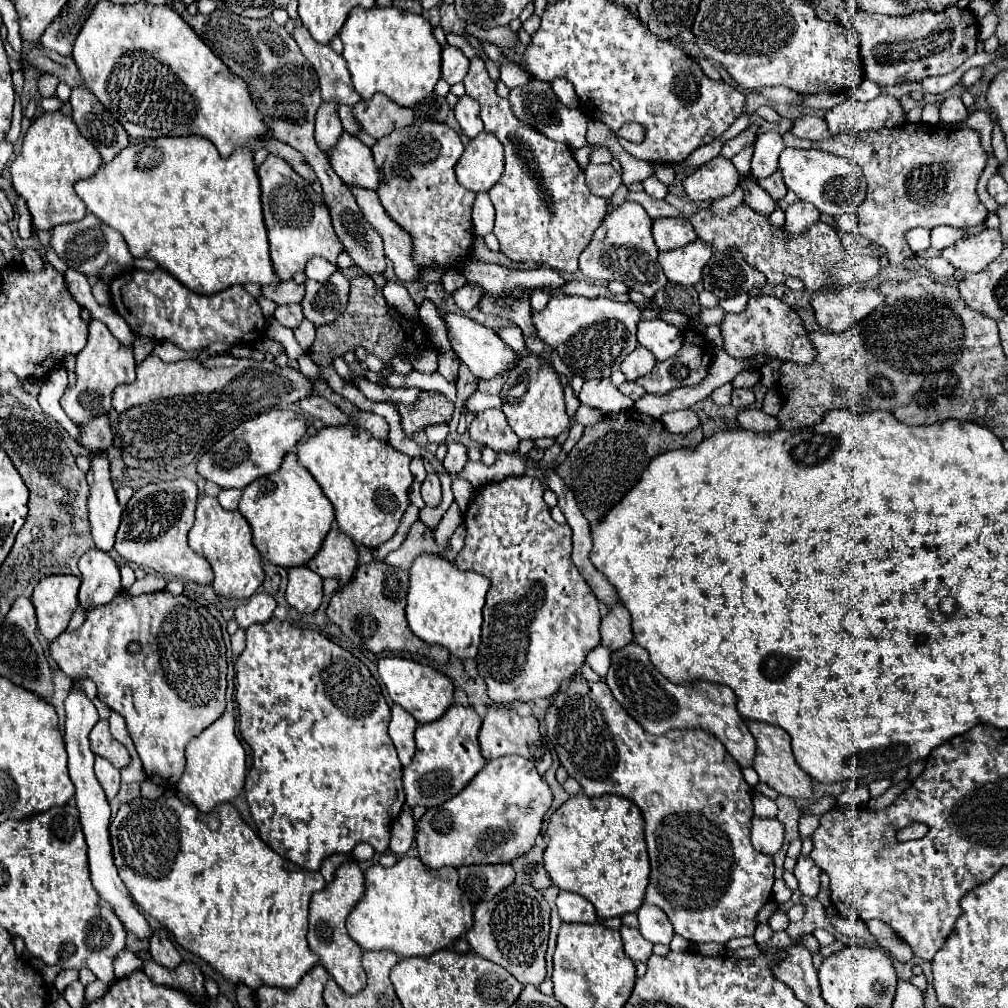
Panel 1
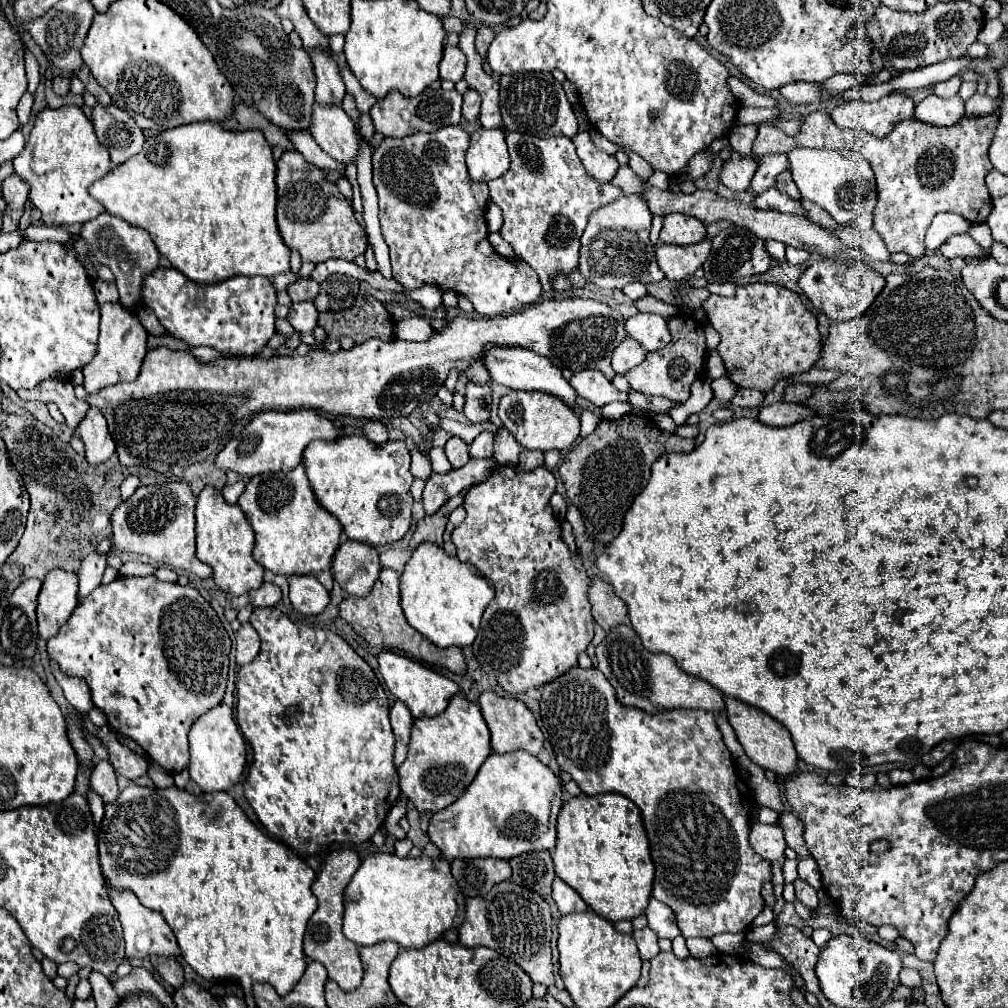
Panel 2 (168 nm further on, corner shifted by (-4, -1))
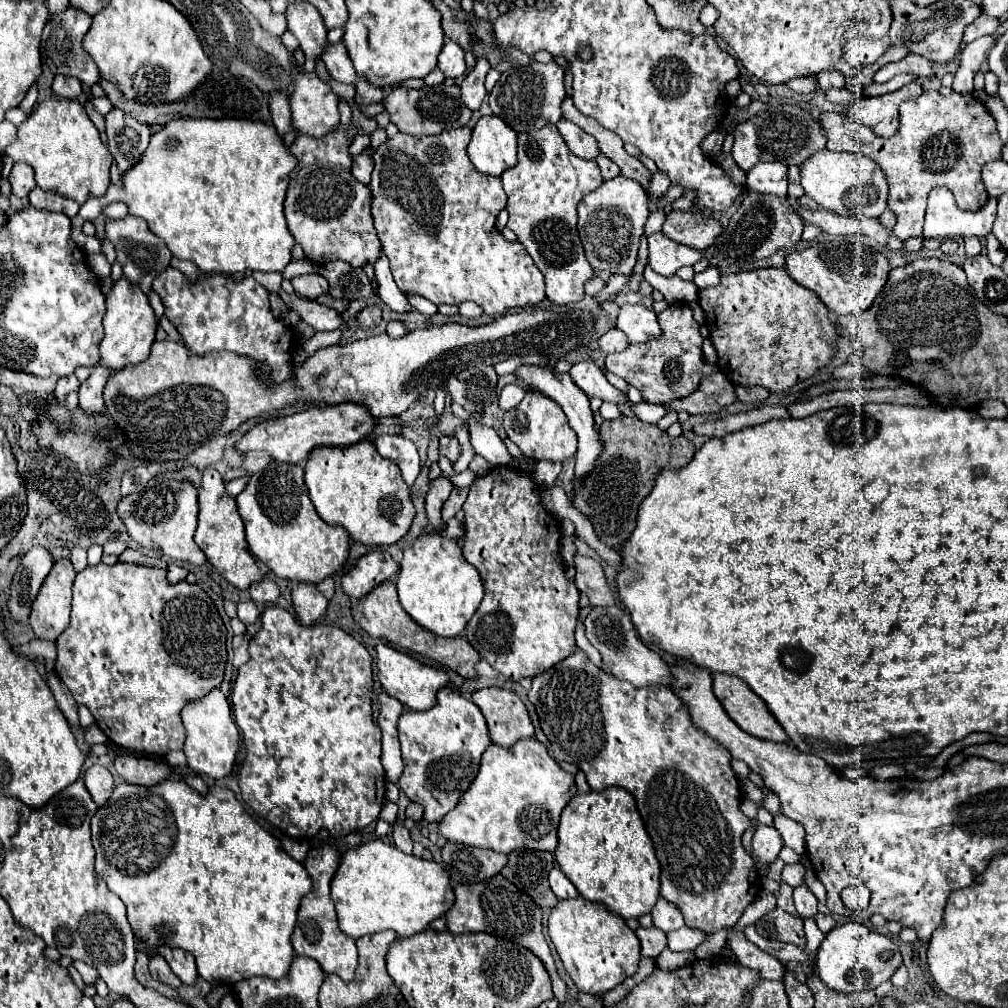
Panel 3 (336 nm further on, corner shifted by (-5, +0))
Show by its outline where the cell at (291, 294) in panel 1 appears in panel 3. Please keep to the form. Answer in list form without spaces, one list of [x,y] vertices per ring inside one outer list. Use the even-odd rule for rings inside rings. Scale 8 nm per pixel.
[[[298,275],[292,279],[292,285],[294,285],[294,291],[302,297],[308,297],[308,299],[314,299],[322,293],[328,291],[328,283],[322,275]]]

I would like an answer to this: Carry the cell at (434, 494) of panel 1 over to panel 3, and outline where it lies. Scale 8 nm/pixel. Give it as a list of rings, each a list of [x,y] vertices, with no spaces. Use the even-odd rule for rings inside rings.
[[[438,477],[434,481],[430,481],[430,491],[426,495],[426,513],[428,513],[428,519],[432,521],[434,529],[442,531],[444,529],[444,521],[442,521],[442,505],[444,501],[448,499],[452,491],[452,481],[446,479],[446,477]]]

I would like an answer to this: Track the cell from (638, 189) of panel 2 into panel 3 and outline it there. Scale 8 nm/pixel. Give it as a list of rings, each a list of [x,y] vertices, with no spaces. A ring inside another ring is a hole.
[[[598,155],[598,159],[596,159],[596,163],[598,163],[598,167],[600,167],[600,171],[602,171],[602,177],[604,179],[612,179],[612,177],[616,177],[616,175],[620,175],[620,169],[618,169],[618,165],[614,163],[614,161],[610,161],[606,155]]]

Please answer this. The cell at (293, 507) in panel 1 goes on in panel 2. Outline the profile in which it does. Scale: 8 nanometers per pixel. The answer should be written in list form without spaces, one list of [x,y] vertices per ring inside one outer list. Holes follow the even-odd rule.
[[[303,464],[281,474],[259,474],[249,480],[239,506],[255,530],[253,558],[275,574],[317,574],[331,568],[331,558],[339,546],[341,524],[315,500]]]

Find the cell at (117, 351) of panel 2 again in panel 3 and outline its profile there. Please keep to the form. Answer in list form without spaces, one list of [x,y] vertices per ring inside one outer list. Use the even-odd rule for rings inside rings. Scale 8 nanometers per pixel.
[[[120,277],[114,283],[110,295],[106,297],[106,315],[104,315],[104,339],[100,341],[100,361],[110,371],[120,371],[126,365],[136,365],[148,359],[150,345],[156,335],[156,315],[148,303],[146,293],[134,283],[128,283],[126,277]]]

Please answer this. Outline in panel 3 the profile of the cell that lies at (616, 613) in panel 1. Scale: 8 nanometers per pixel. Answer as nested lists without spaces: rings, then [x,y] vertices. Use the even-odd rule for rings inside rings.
[[[574,555],[574,569],[576,569],[576,587],[578,591],[586,593],[590,603],[596,605],[614,605],[612,591],[606,583],[604,571],[598,561],[582,555]]]

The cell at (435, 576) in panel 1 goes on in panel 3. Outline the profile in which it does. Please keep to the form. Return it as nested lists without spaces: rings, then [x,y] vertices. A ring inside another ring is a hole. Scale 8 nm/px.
[[[444,533],[422,535],[412,545],[404,547],[396,585],[404,611],[418,625],[442,637],[462,635],[466,621],[474,615],[484,597],[484,585],[476,567],[464,559],[456,541],[448,539]]]

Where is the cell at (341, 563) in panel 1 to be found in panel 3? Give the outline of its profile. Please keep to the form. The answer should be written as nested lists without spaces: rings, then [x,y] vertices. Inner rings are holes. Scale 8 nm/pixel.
[[[384,549],[370,551],[358,559],[356,567],[348,575],[342,577],[342,589],[346,595],[360,599],[368,595],[376,585],[392,579],[396,571],[398,571],[398,565],[388,551]]]

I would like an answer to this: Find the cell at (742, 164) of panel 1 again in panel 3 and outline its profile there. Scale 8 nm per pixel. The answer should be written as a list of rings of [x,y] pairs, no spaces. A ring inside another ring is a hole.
[[[924,91],[920,97],[904,101],[900,107],[900,127],[888,139],[874,135],[870,127],[842,113],[822,113],[820,123],[830,151],[860,153],[882,167],[890,185],[888,209],[896,213],[894,235],[904,241],[922,233],[926,199],[936,185],[952,189],[956,205],[962,211],[978,211],[986,205],[988,193],[980,179],[980,169],[984,163],[1000,159],[1002,141],[992,113],[970,93],[942,97],[938,91]]]

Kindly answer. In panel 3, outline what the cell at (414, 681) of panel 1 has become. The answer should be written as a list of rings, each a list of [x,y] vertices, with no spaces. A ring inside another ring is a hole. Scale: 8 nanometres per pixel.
[[[384,643],[376,645],[376,667],[378,667],[380,685],[384,687],[384,691],[414,711],[424,711],[424,709],[432,707],[438,689],[448,685],[448,673],[446,671],[424,665],[424,663],[412,659],[410,655],[400,653],[398,649],[384,645]]]

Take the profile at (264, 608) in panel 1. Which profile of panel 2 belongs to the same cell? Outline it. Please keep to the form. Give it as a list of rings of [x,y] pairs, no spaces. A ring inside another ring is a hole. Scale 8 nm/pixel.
[[[265,582],[261,588],[249,592],[249,604],[239,610],[237,620],[239,620],[241,624],[245,624],[255,608],[273,608],[279,600],[281,600],[281,590],[279,590],[279,586]]]

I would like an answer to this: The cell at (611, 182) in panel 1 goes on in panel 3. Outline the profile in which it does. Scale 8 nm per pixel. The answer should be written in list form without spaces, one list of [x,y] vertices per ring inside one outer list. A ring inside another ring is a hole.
[[[560,119],[560,121],[556,123],[556,127],[558,127],[560,135],[564,137],[568,149],[570,149],[576,157],[588,159],[588,161],[594,161],[594,159],[596,159],[596,155],[600,153],[600,149],[598,149],[598,143],[596,143],[594,137],[590,137],[590,135],[584,133],[578,125],[574,125],[574,123],[566,121],[566,119]]]

